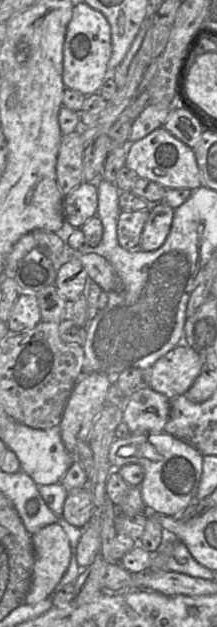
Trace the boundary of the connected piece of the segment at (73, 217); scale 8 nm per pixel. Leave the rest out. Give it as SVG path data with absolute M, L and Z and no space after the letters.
M82 182L64 197L64 217L74 228L82 227L90 218L96 216L98 192L96 182Z

